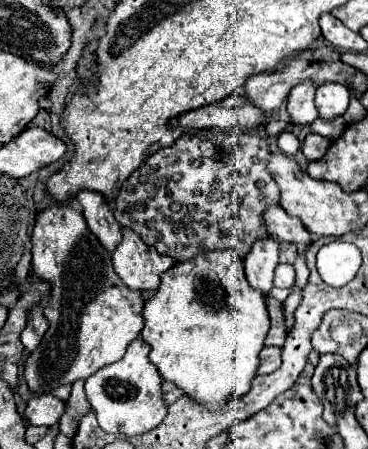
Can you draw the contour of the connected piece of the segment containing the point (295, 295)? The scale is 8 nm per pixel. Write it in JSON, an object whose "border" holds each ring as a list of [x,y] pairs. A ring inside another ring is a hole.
{"border":[[[294,287],[294,289],[290,291],[290,295],[288,295],[288,299],[284,301],[284,307],[288,307],[288,329],[290,329],[290,325],[292,325],[292,319],[294,319],[294,311],[296,311],[296,307],[298,307],[300,299],[302,299],[302,289]]]}

